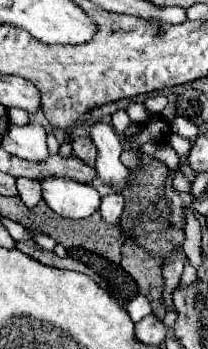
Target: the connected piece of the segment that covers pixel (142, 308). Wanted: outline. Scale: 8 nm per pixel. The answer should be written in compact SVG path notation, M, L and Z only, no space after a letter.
M136 295L136 297L128 303L126 311L128 311L128 315L132 317L132 321L138 323L142 317L146 317L148 313L152 313L150 299L144 299L144 295Z

